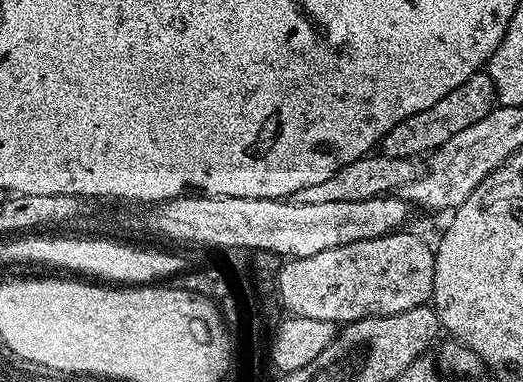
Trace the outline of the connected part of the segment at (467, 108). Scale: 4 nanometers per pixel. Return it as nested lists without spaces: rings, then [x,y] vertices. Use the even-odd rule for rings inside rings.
[[[480,69],[465,80],[457,89],[445,93],[437,105],[429,105],[429,109],[421,109],[421,113],[413,113],[405,117],[389,133],[385,133],[381,140],[382,154],[388,155],[390,159],[418,160],[418,155],[426,156],[436,151],[449,137],[461,133],[461,129],[469,129],[469,125],[477,125],[481,117],[485,117],[497,106],[495,98],[495,82],[491,80],[486,70]]]

